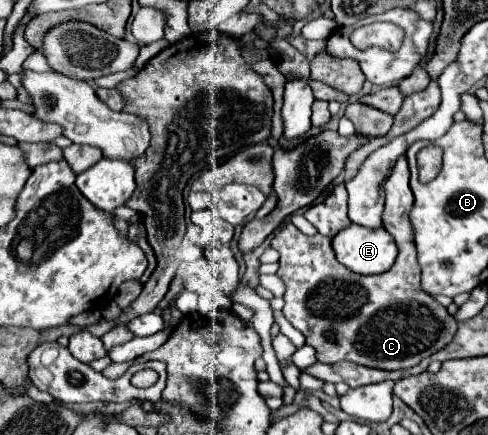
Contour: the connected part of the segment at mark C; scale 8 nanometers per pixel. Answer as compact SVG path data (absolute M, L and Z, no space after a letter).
M402 156L390 178L386 180L384 192L386 192L386 208L384 208L384 228L394 236L398 244L398 258L396 264L376 276L360 276L342 266L332 250L332 240L322 234L306 236L302 234L292 222L284 224L280 230L276 230L270 238L270 246L278 250L280 254L280 268L278 276L286 284L284 292L284 316L288 316L288 322L300 330L306 338L306 344L316 350L318 362L340 362L340 360L350 360L362 366L370 368L384 368L384 370L402 370L402 368L412 368L420 360L432 356L440 348L444 348L456 334L458 322L454 316L448 314L448 310L438 304L430 294L426 294L420 286L420 266L416 260L416 244L414 244L414 230L410 224L410 210L414 204L412 190L408 186L408 162Z

